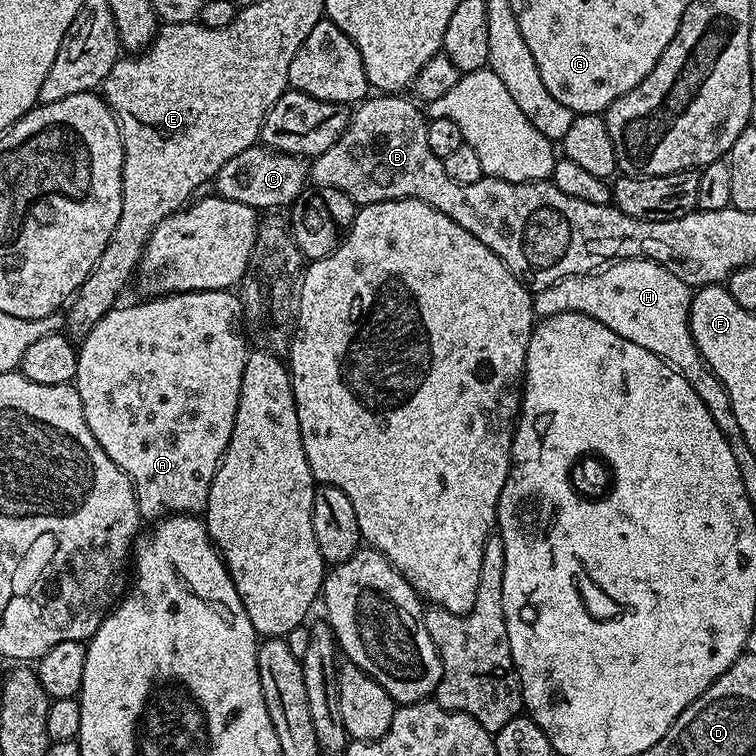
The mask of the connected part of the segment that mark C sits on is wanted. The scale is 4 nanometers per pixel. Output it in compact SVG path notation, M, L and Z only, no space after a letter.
M253 146L242 150L242 154L234 154L234 158L230 158L224 163L222 170L218 170L214 178L214 192L230 202L242 202L257 210L276 210L279 204L288 204L296 199L299 201L300 191L309 180L310 164L305 157L274 152L271 148L263 146Z

